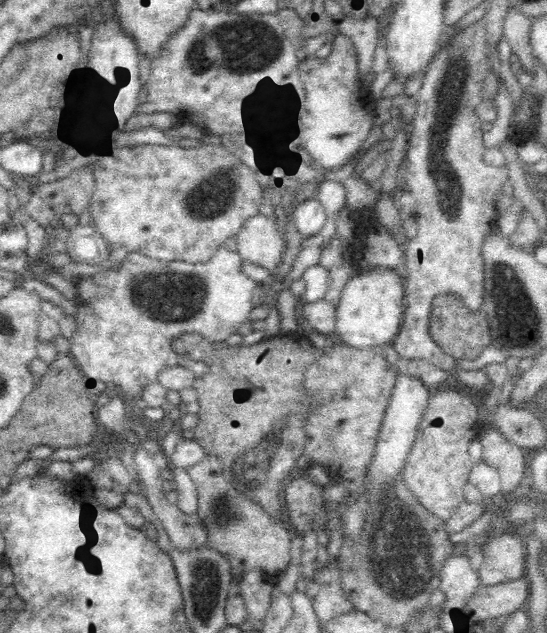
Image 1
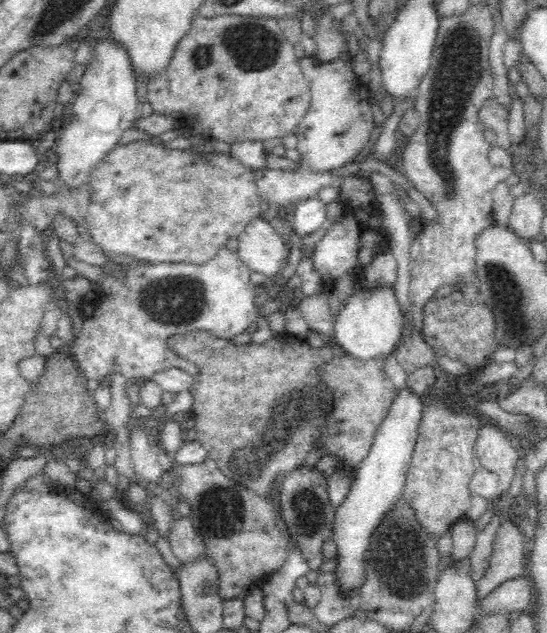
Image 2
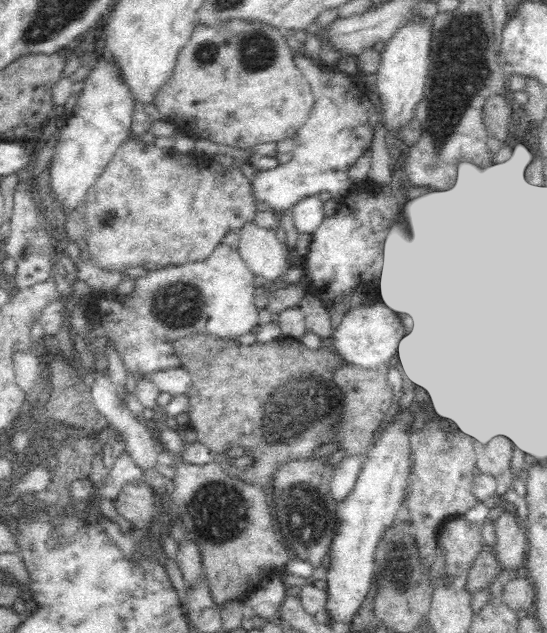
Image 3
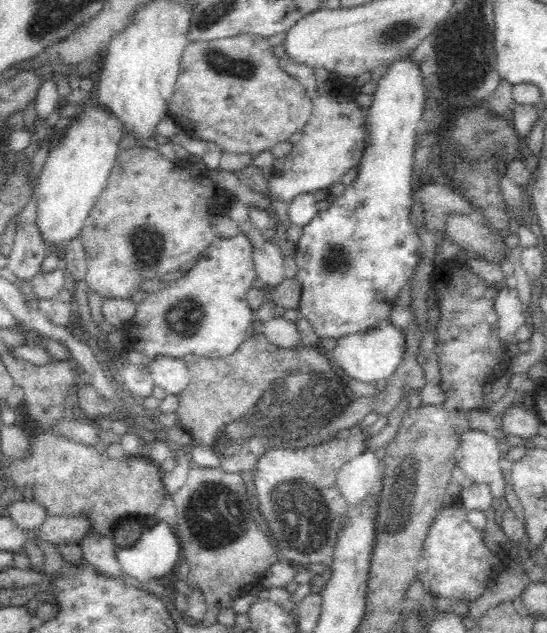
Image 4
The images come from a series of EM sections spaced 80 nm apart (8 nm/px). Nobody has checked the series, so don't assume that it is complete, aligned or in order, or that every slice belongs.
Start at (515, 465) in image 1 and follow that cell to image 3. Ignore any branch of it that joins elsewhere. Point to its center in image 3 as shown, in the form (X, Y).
(493, 448)

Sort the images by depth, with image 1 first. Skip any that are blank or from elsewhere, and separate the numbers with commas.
1, 2, 3, 4

